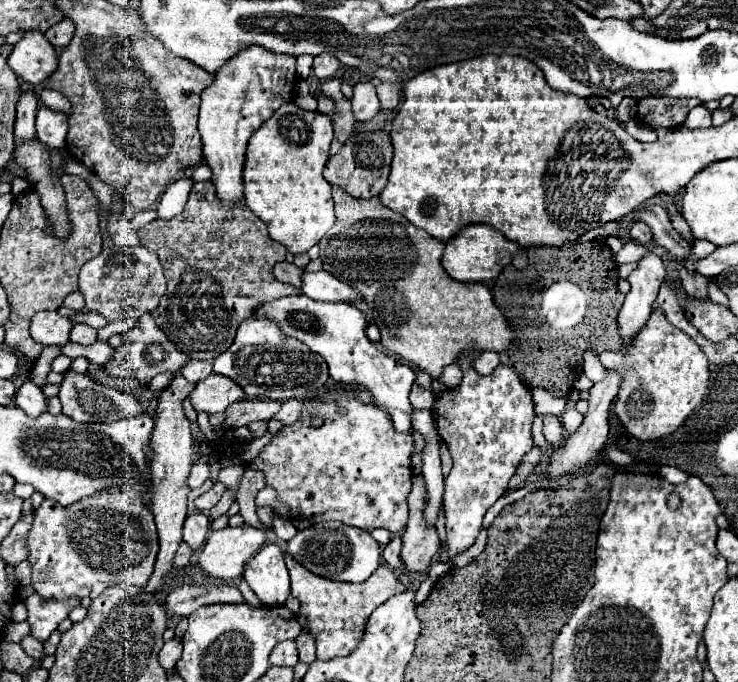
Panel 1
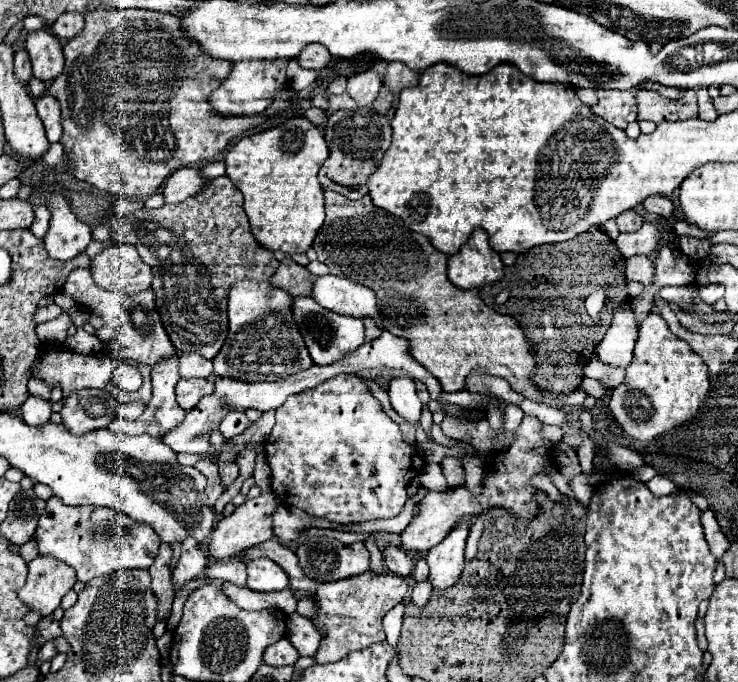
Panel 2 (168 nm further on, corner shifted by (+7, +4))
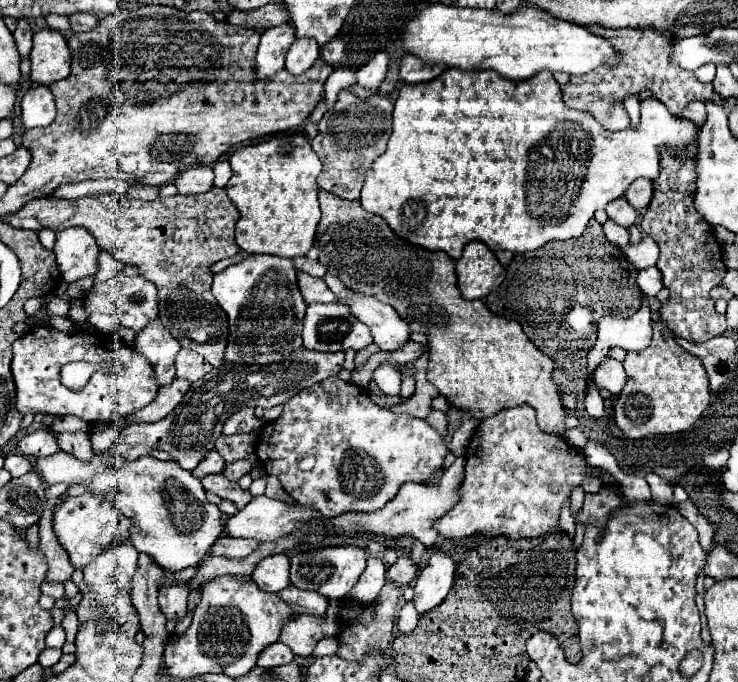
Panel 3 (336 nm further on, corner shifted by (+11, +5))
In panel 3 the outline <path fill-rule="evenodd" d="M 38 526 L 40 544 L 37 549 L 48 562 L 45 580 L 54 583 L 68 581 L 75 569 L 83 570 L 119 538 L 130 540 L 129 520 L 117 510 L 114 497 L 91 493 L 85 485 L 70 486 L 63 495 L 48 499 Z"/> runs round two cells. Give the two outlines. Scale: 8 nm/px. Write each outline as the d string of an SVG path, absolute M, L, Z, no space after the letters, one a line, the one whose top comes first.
M85 485L70 486L63 495L46 501L44 512L38 520L40 544L37 547L41 554L45 555L45 560L48 562L45 580L54 583L64 583L74 573L75 568L72 566L69 555L65 551L64 546L61 546L56 532L53 530L53 510L57 508L57 504L79 497L85 491L87 491Z
M85 491L79 497L65 500L57 504L53 510L53 530L61 546L69 555L69 559L77 570L83 570L92 559L107 551L119 538L130 540L130 523L119 510L114 497L105 494L94 494Z

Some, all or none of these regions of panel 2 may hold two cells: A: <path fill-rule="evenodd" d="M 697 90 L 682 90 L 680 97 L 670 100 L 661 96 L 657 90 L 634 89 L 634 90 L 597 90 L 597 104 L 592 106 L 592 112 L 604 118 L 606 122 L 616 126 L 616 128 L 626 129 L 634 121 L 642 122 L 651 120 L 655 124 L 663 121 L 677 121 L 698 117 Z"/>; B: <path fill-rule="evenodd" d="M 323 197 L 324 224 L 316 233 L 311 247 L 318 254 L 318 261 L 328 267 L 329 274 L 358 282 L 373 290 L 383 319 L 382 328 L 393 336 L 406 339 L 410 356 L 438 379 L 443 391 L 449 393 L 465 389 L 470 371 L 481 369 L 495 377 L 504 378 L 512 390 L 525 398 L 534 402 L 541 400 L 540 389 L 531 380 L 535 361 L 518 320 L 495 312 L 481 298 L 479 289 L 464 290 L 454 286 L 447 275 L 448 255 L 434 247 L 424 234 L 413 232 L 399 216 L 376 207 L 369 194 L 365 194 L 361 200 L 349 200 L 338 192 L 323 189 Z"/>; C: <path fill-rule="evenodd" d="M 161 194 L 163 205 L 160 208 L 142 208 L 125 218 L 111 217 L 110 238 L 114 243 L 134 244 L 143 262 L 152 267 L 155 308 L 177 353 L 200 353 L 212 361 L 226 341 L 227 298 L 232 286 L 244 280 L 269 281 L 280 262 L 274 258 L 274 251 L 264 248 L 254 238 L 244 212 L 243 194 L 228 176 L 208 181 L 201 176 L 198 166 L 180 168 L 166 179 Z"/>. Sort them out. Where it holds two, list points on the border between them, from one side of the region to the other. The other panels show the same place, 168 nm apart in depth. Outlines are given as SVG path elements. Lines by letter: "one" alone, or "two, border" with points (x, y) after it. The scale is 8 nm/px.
A: two, border (637, 89), (635, 93), (637, 120)
B: one
C: two, border (209, 181), (195, 194), (189, 195), (177, 203), (163, 205)

